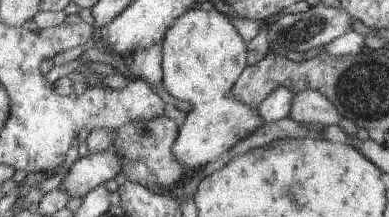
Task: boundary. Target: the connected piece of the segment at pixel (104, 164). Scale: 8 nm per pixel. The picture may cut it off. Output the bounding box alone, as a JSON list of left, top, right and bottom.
[60,150,122,197]

